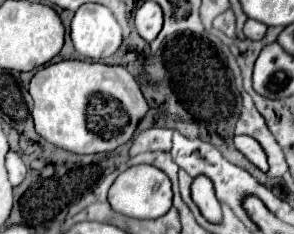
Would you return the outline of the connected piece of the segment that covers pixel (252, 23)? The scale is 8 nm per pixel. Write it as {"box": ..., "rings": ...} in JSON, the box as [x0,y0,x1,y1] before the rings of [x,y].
{"box":[244,20,268,40],"rings":[[[248,20],[244,24],[244,34],[250,40],[262,40],[266,36],[266,30],[268,30],[268,26],[262,24],[262,22],[258,22],[258,20]]]}

